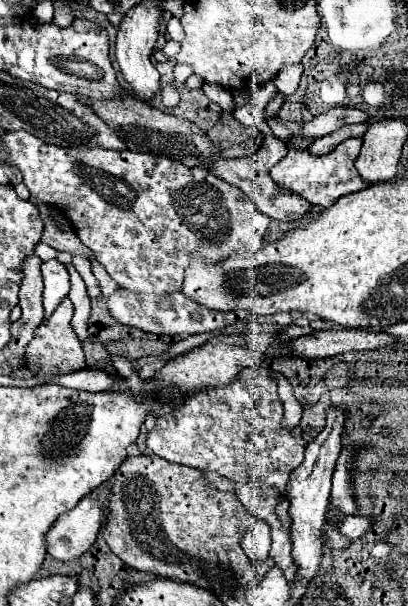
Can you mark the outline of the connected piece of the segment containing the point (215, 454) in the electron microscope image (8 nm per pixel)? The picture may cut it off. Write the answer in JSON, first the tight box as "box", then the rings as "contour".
{"box":[146,366,308,582],"contour":[[[262,366],[246,368],[230,386],[206,388],[194,396],[164,390],[164,396],[182,402],[182,408],[156,418],[156,426],[146,440],[148,448],[170,462],[216,472],[218,476],[232,480],[236,498],[254,516],[270,524],[270,558],[282,570],[286,582],[294,582],[298,564],[292,558],[290,528],[282,526],[276,506],[286,500],[288,476],[302,464],[308,442],[302,436],[294,436],[292,428],[282,426],[282,402],[276,392],[276,372]]]}

